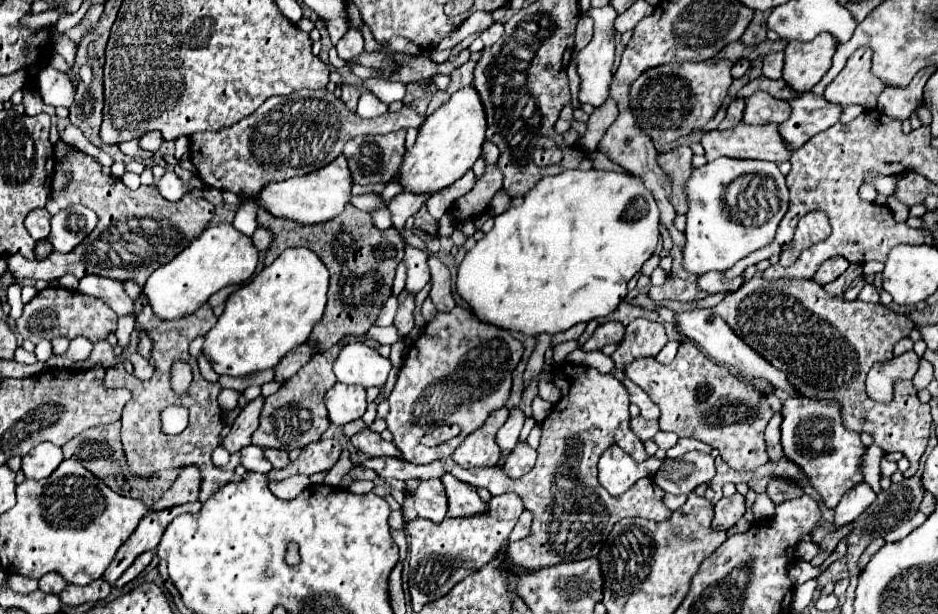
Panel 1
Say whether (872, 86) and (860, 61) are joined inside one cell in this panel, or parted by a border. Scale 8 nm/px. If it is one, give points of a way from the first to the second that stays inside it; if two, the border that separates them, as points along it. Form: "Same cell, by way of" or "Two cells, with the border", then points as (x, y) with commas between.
Same cell, by way of (863, 74)

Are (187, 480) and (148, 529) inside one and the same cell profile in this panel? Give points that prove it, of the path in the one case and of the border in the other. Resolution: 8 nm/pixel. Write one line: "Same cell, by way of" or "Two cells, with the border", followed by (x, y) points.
Two cells, with the border (152, 508), (155, 510), (162, 510), (165, 508), (172, 508), (176, 505), (186, 504), (187, 502), (196, 502), (198, 499)

